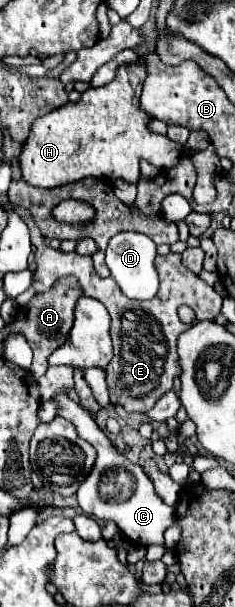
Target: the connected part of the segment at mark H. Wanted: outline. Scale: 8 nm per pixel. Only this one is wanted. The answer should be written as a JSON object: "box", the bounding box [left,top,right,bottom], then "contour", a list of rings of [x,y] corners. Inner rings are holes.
{"box":[19,55,183,189],"contour":[[[139,55],[135,63],[121,65],[115,79],[107,85],[95,89],[89,87],[79,101],[67,101],[63,107],[39,117],[33,123],[31,135],[19,157],[21,177],[29,185],[45,189],[86,177],[105,182],[123,179],[128,183],[137,183],[141,177],[141,160],[160,170],[176,166],[181,159],[183,145],[151,131],[149,121],[153,117],[141,109],[139,95],[145,77],[145,59]]]}

